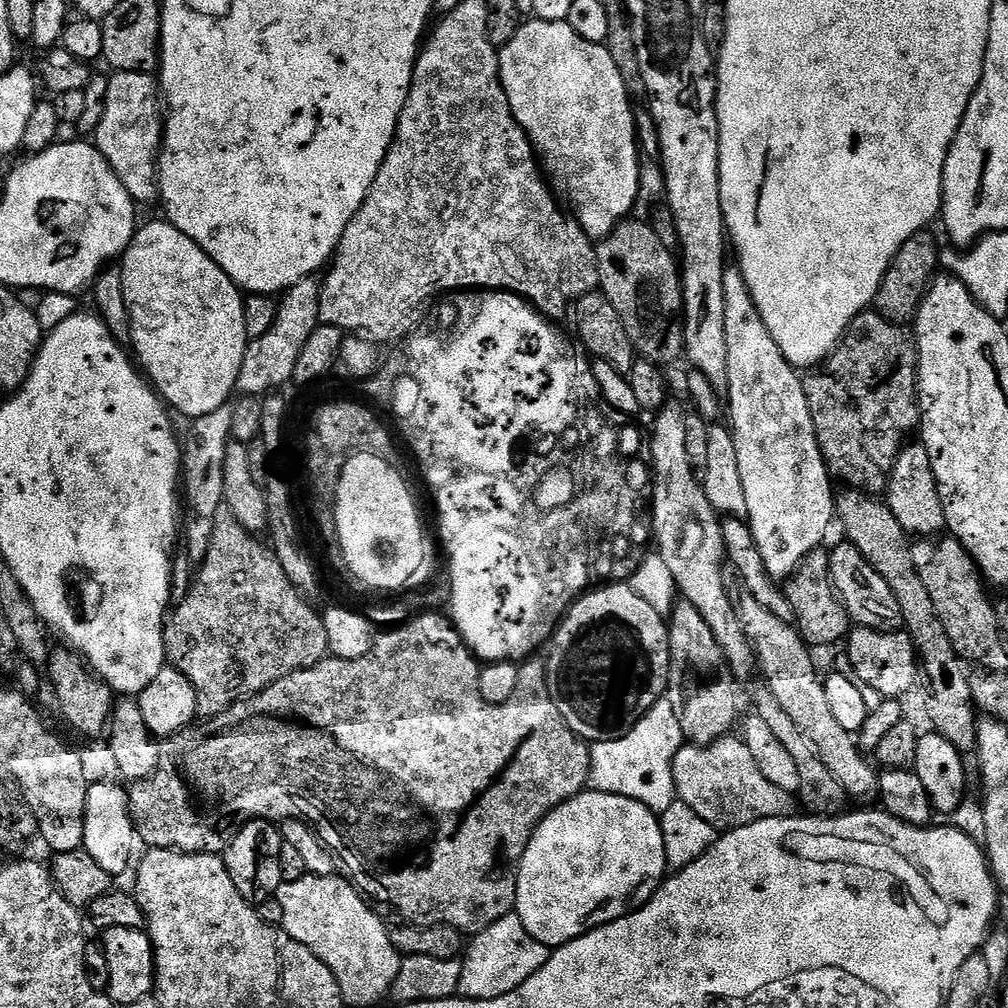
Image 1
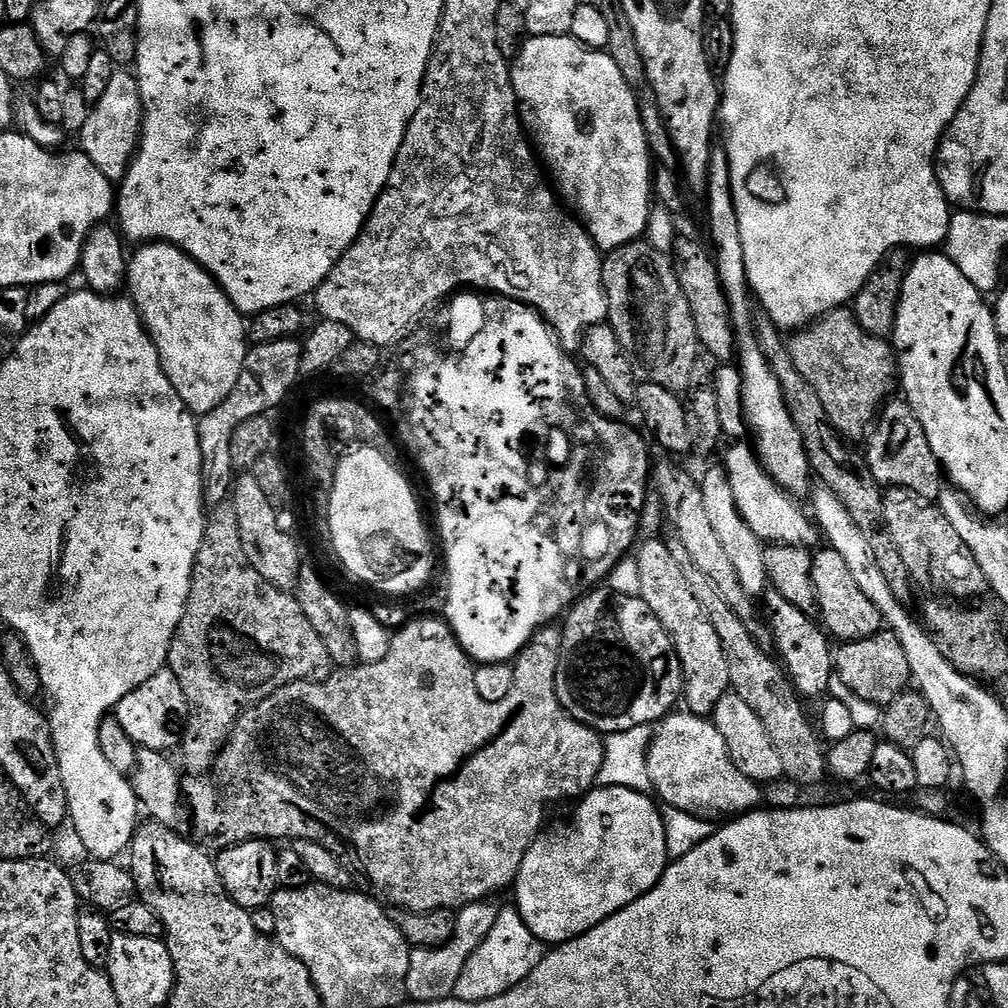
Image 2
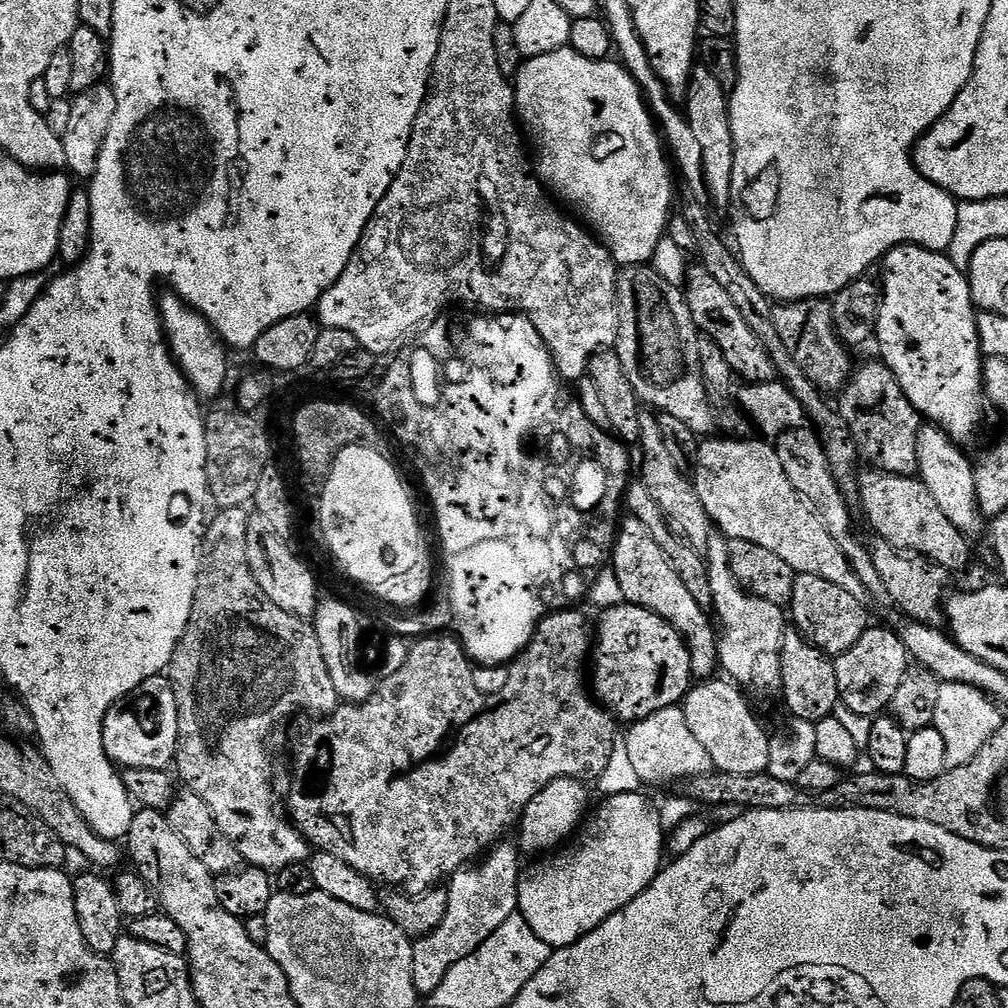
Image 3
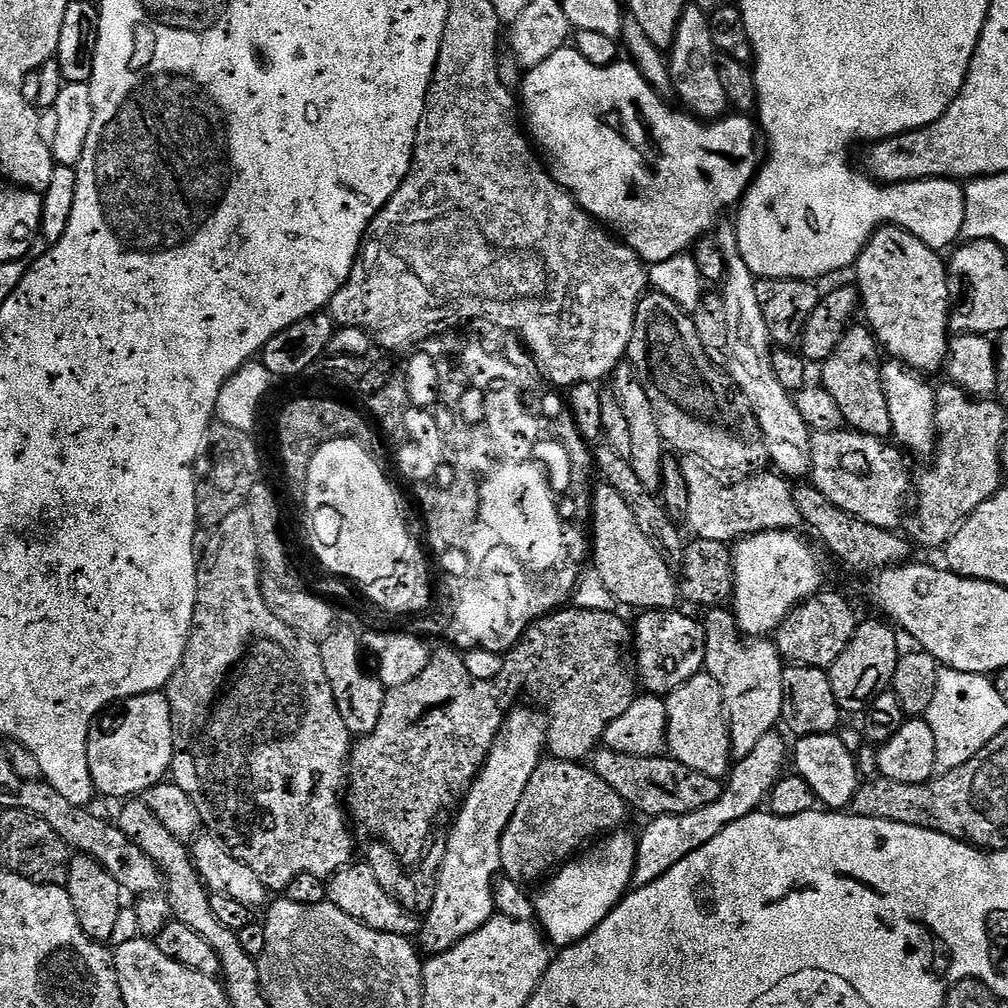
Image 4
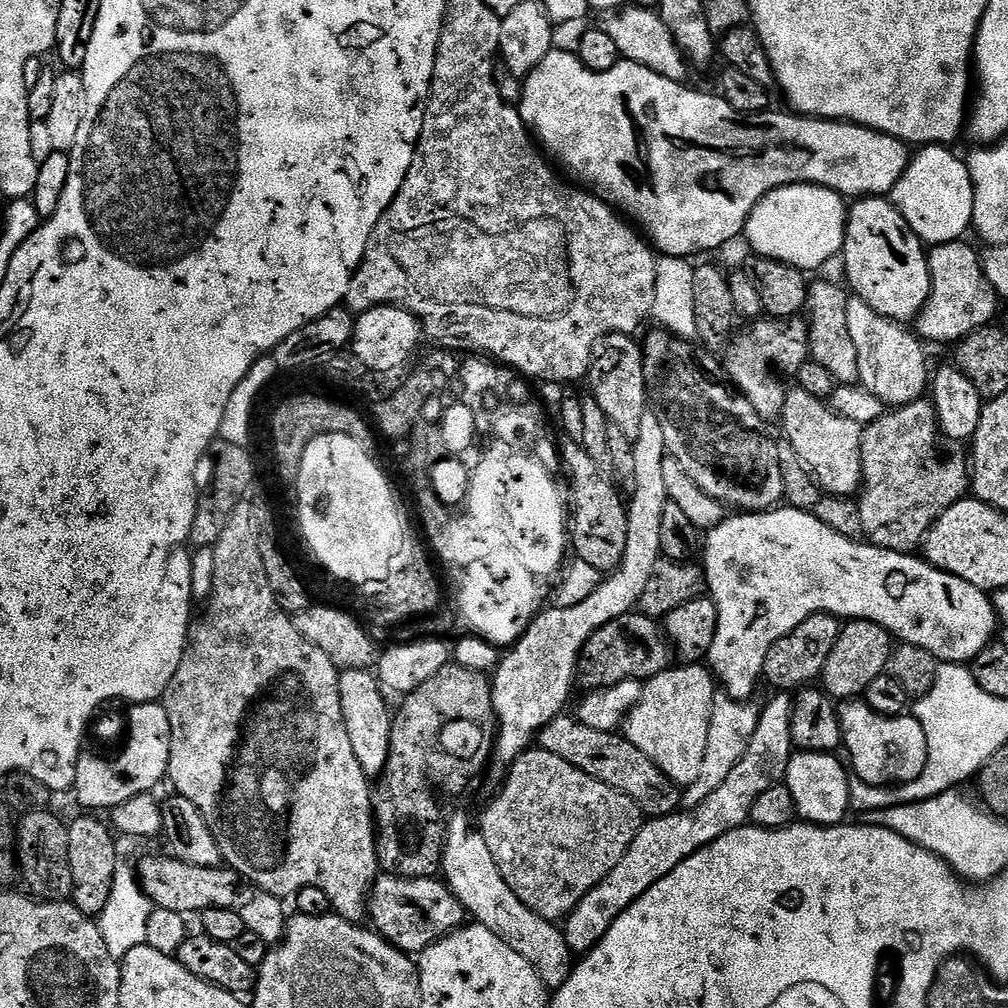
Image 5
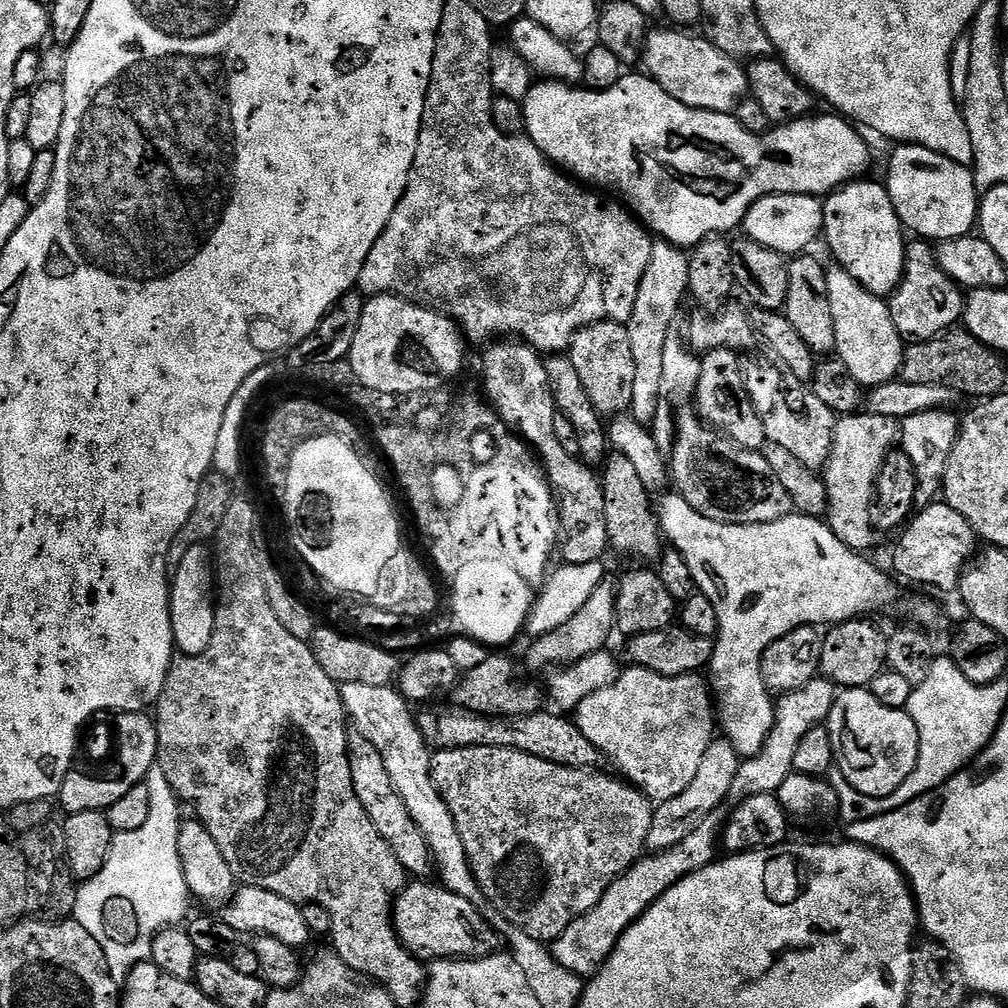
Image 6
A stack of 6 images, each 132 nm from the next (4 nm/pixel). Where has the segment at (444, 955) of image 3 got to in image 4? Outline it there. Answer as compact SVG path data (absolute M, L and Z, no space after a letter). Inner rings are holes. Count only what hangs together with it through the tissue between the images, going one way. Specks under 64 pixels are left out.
M528 708L516 711L507 715L504 727L470 791L461 801L459 814L446 837L446 854L438 874L434 906L423 917L418 933L419 947L428 956L442 955L497 915L496 885L502 872L500 850L503 832L514 817L531 775L538 770L548 743L549 723L545 717L543 720Z

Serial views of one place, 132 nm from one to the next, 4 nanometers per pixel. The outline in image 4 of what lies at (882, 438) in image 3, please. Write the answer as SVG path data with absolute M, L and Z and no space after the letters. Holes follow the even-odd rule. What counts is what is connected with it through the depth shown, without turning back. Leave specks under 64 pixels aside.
M867 326L855 328L849 327L837 348L830 354L828 360L822 364L824 369L824 380L822 386L838 402L838 410L842 410L842 418L845 425L853 432L861 432L867 436L876 436L879 438L888 438L892 436L892 423L890 422L890 406L886 406L886 394L884 393L884 379L880 373L881 361L876 361L882 356L882 349L876 343L876 337L872 334L872 329Z

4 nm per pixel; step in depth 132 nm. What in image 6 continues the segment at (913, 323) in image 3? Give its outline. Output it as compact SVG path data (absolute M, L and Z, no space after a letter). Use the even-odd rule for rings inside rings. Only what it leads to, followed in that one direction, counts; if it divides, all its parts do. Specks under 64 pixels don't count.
M869 178L853 180L837 188L823 201L824 231L822 235L830 242L834 261L845 268L866 290L881 298L891 297L904 278L907 260L906 229L894 210L887 187L875 184Z

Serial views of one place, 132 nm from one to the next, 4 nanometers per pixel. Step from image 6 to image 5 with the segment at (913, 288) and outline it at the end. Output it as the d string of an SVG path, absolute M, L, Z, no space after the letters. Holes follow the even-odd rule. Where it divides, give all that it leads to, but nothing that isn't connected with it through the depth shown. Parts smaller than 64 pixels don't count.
M963 239L952 240L948 244L937 244L928 252L928 269L930 270L930 294L926 306L914 321L915 331L921 341L932 344L952 344L964 340L971 332L979 332L991 325L996 316L998 297L990 286L984 273L981 253L975 252Z

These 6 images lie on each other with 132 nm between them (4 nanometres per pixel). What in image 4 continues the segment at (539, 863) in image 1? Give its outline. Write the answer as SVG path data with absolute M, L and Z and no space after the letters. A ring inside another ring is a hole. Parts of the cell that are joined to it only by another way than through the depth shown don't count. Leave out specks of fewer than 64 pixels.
M617 830L603 837L595 846L587 849L588 856L580 854L569 860L544 885L549 884L537 896L534 896L534 916L537 921L540 919L539 927L549 945L555 946L557 949L568 948L582 938L586 938L628 895L633 887L632 875L636 865L637 837L624 831Z

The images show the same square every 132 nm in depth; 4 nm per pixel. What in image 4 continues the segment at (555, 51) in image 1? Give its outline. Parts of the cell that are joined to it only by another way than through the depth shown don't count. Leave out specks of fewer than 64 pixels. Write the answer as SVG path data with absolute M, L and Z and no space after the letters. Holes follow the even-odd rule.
M565 46L562 50L550 54L550 58L546 58L546 62L542 62L542 66L527 69L524 72L524 82L520 85L519 95L522 97L522 112L526 117L527 131L542 156L542 151L544 151L545 157L543 156L543 159L546 161L548 171L552 174L552 179L564 191L571 194L576 203L593 220L607 226L623 243L627 244L629 250L639 254L640 259L648 266L658 262L666 262L666 258L685 255L697 240L705 234L711 233L721 219L719 216L727 208L735 209L743 200L744 192L752 185L752 179L755 178L762 163L762 140L758 135L757 121L751 115L729 114L719 120L705 122L696 119L687 111L679 110L680 112L675 112L668 105L669 101L660 93L654 91L650 82L646 82L646 78L642 78L642 74L635 64L617 62L611 64L609 68L594 66L590 62L586 62L586 58L582 58L582 54L578 54L578 50L574 46Z

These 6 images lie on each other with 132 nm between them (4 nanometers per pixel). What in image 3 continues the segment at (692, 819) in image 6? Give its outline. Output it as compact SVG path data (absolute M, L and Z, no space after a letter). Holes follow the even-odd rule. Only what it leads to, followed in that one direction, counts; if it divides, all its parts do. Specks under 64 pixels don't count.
M713 531L711 538L708 539L706 553L712 595L710 608L718 625L717 648L720 668L728 671L729 673L725 673L741 689L749 693L768 692L771 688L776 690L780 688L780 655L782 638L786 631L786 612L774 602L766 602L766 598L751 596L738 582L738 578L734 578L734 570L730 566L728 541L723 532Z

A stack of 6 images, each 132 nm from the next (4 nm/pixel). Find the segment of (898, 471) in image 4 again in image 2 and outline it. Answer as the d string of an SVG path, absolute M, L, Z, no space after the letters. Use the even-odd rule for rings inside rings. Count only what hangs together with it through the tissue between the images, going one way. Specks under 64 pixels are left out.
M904 488L885 491L884 521L894 546L898 546L898 554L902 554L902 562L906 562L917 585L929 584L936 591L933 593L956 602L972 602L989 591L986 574L982 574L982 566L978 566L974 554L970 554L970 546L962 542L958 530L950 526L946 514L942 514L935 503Z

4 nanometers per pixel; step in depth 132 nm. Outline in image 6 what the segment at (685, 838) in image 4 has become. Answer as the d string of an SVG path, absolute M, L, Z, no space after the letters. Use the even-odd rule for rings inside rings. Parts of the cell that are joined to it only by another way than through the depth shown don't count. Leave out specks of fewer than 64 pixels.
M817 678L810 681L806 687L779 697L776 704L776 724L762 755L756 759L745 759L734 778L732 796L737 801L757 796L759 792L778 792L788 776L794 772L794 754L798 746L806 738L806 734L810 734L812 728L823 725L831 717L837 695L837 685L827 678ZM716 818L703 820L685 840L678 842L678 846L637 860L636 865L625 876L612 883L610 890L606 890L602 902L598 902L594 910L590 910L584 919L571 924L557 940L551 941L553 958L575 976L594 977L612 956L628 929L642 919L667 891L717 859L716 848L718 852L718 833L721 828L722 824Z

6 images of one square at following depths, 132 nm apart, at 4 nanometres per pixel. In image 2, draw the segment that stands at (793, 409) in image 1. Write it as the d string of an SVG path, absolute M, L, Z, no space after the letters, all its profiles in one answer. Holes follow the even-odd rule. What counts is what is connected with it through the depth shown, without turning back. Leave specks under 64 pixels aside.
M720 146L713 147L712 150L708 166L707 196L708 232L712 235L710 244L714 249L720 289L723 290L724 298L728 301L732 330L736 334L738 367L744 379L742 382L744 418L748 421L750 436L756 439L754 451L760 458L760 465L768 473L769 480L777 488L787 492L793 498L807 497L814 484L814 473L808 461L806 446L802 442L802 434L798 434L798 426L794 426L794 418L790 418L790 410L784 401L782 386L770 370L766 362L766 354L762 354L762 346L758 346L756 341L756 321L754 311L752 312L753 301L750 297L746 274L746 256L742 254L742 232L738 230L738 216L732 198L730 162L728 153Z

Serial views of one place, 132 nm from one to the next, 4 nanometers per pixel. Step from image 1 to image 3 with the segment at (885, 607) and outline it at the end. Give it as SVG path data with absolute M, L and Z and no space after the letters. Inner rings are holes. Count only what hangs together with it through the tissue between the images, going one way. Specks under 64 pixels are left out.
M799 574L794 582L794 594L790 605L790 620L795 631L801 632L815 648L821 648L829 656L840 656L870 627L868 612L864 609L864 600L854 598L842 586L834 586L834 582L826 582L826 578L818 578L814 574Z

